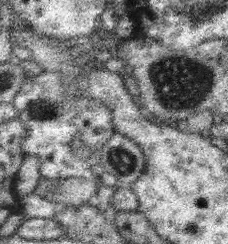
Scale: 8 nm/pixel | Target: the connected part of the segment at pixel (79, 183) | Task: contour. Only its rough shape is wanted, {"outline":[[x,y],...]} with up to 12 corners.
{"outline":[[42,176],[35,194],[80,206],[97,196],[97,178]]}

